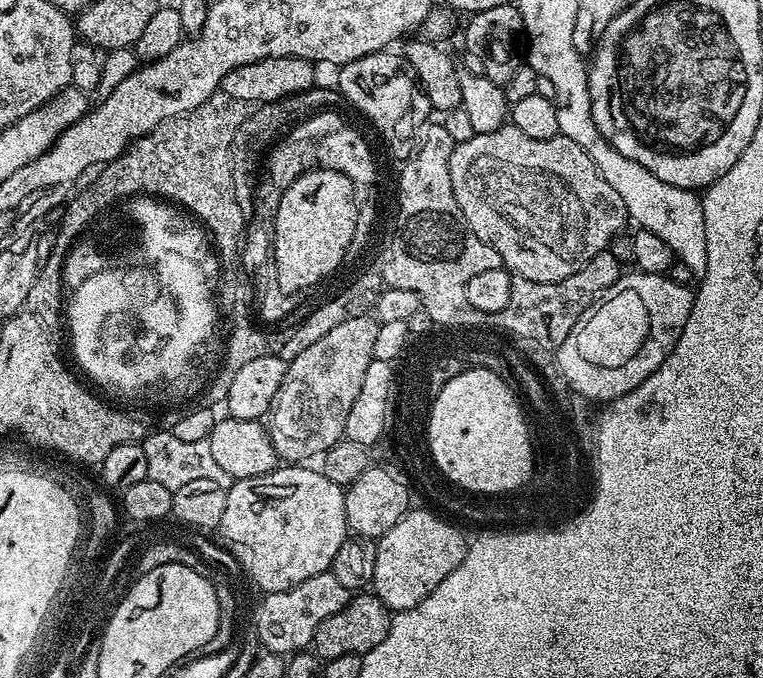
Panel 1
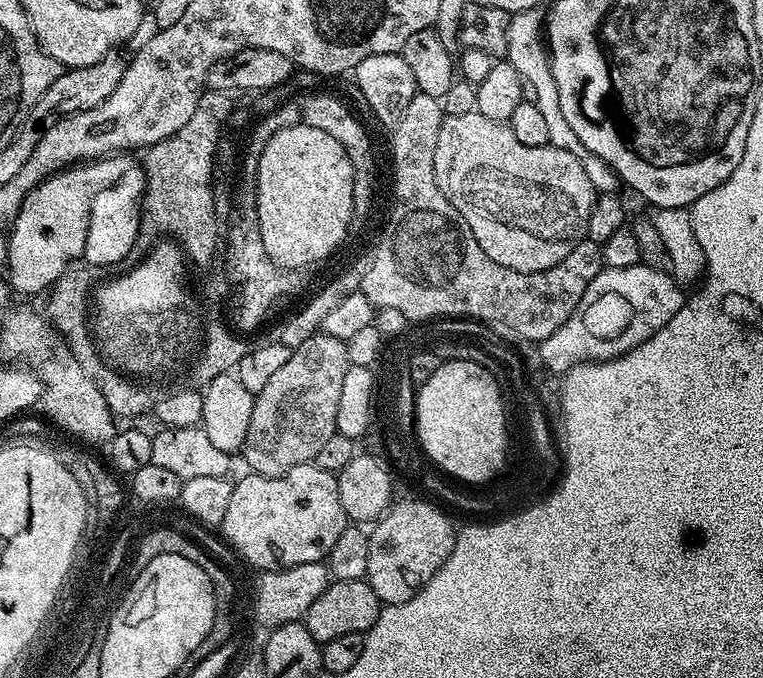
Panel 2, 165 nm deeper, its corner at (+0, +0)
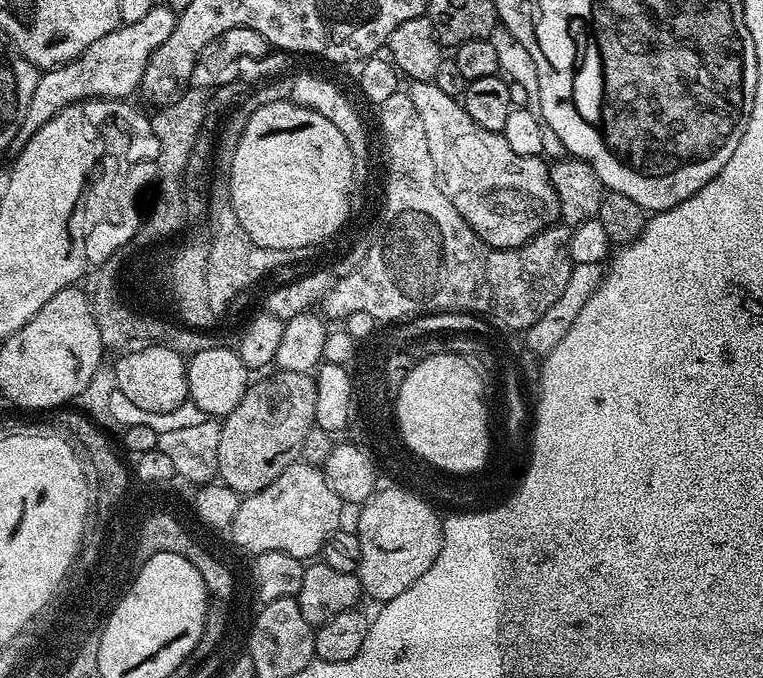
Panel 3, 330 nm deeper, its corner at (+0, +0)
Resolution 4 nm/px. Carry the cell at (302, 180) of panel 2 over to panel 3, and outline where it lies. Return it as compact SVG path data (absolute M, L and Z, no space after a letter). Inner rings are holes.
M287 98L272 100L269 104L264 104L261 108L256 108L248 116L248 121L240 128L240 137L236 143L236 149L230 162L228 171L228 193L230 194L230 206L234 214L241 223L242 228L254 244L259 248L268 248L273 252L278 246L294 246L296 244L308 244L311 248L322 245L323 240L331 241L335 237L339 227L349 223L349 203L352 194L352 175L354 174L354 158L352 157L350 146L347 145L346 138L335 128L334 122L330 118L322 118L314 110L306 110L306 106L298 106Z

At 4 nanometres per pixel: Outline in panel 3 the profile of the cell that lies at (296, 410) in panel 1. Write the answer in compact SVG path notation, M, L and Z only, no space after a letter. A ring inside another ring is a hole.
M276 370L273 373L273 376L268 376L265 380L258 381L257 384L256 381L249 383L242 402L238 402L238 406L234 406L234 410L230 410L230 414L223 417L220 425L218 476L226 486L230 486L230 490L241 494L257 492L266 486L270 486L270 482L274 482L274 478L278 478L278 474L282 474L282 470L286 470L291 464L297 463L302 450L302 442L306 442L306 434L316 422L316 415L314 414L315 379L306 372Z

